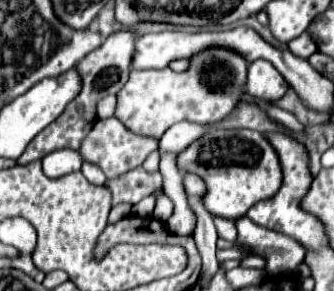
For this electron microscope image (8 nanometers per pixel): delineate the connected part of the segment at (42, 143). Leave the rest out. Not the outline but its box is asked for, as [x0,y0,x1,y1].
[18,31,134,165]

